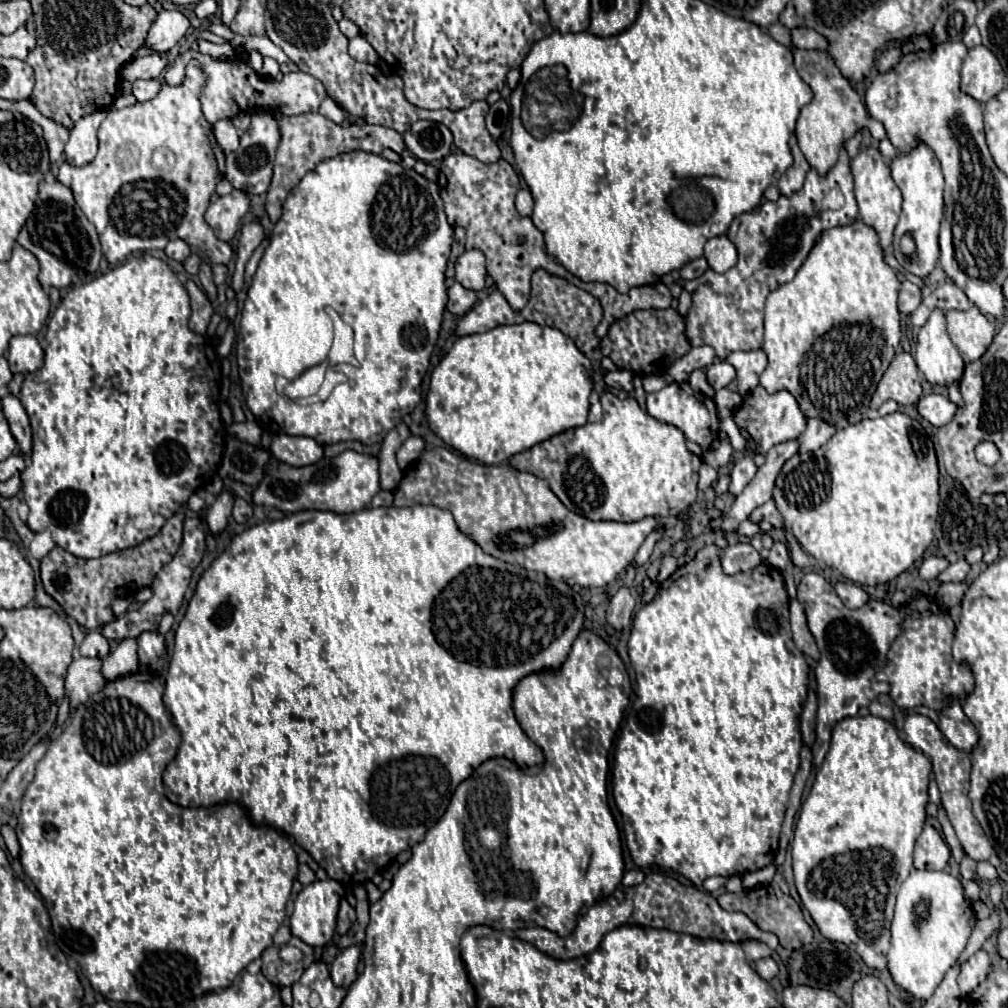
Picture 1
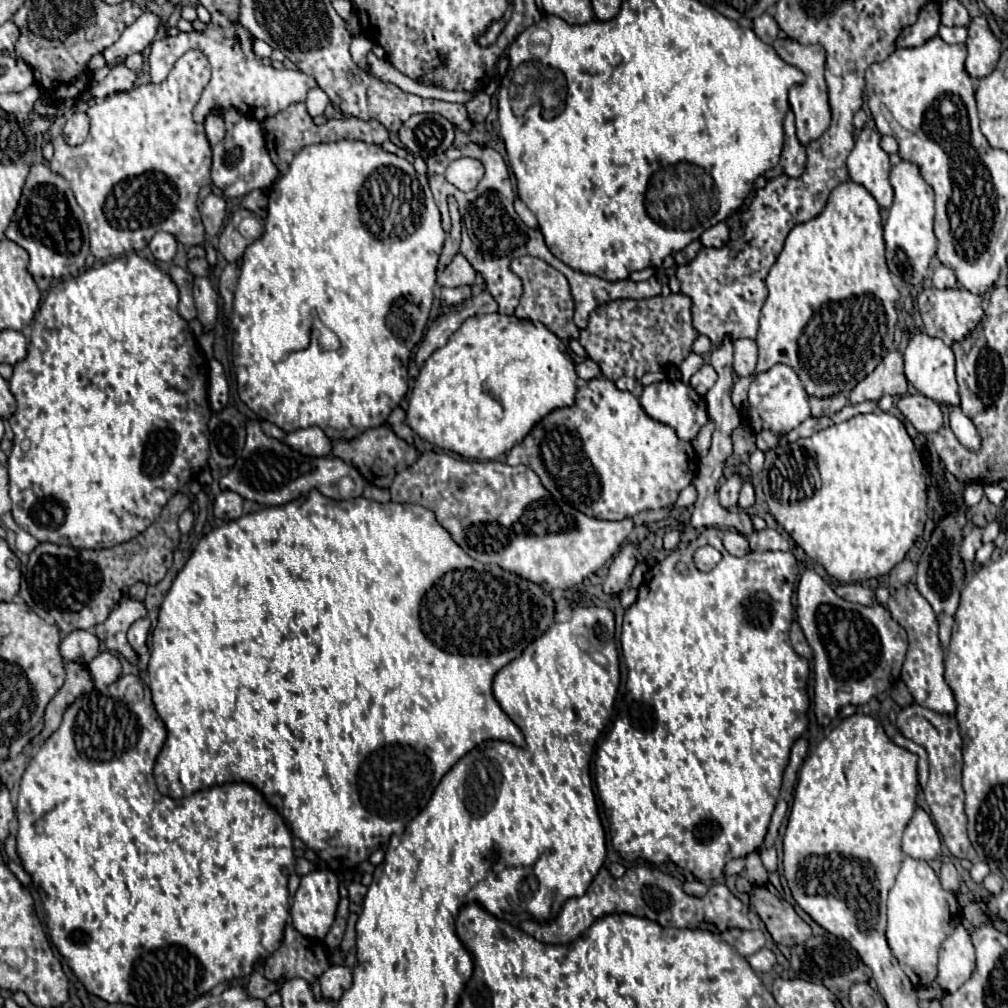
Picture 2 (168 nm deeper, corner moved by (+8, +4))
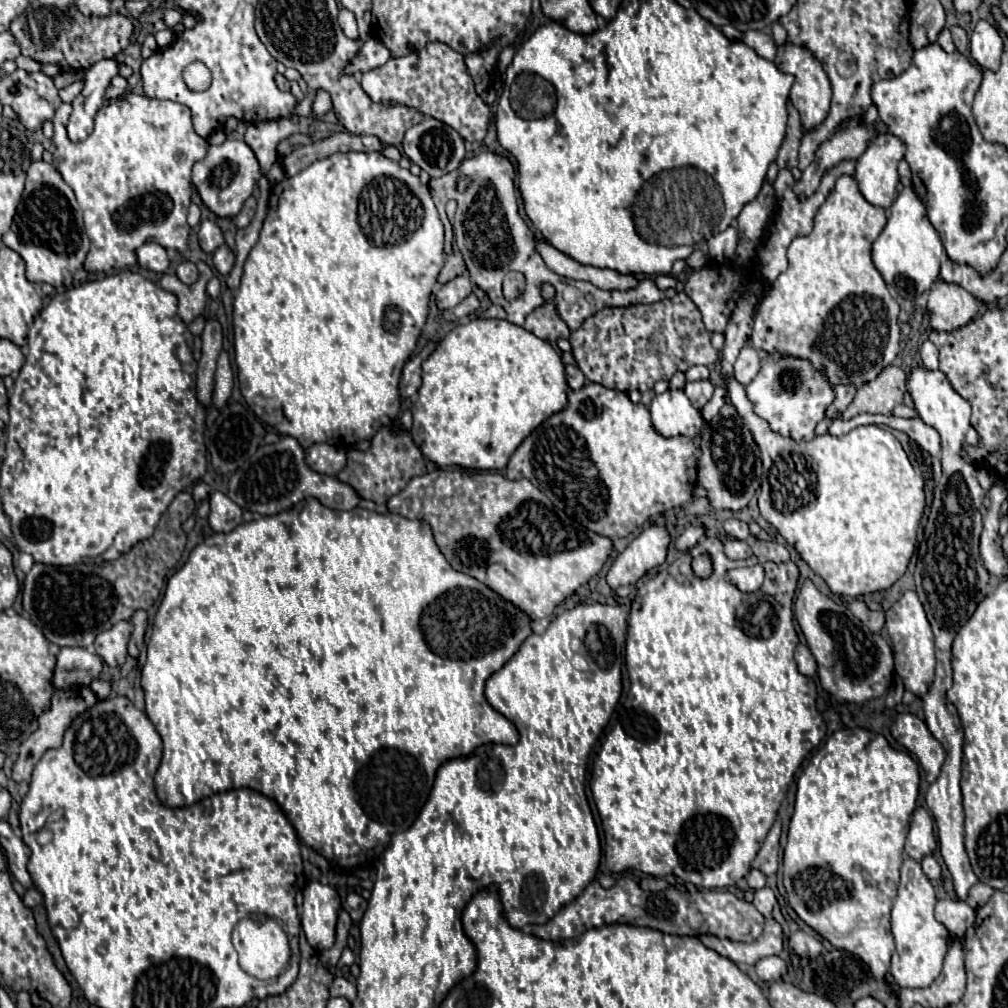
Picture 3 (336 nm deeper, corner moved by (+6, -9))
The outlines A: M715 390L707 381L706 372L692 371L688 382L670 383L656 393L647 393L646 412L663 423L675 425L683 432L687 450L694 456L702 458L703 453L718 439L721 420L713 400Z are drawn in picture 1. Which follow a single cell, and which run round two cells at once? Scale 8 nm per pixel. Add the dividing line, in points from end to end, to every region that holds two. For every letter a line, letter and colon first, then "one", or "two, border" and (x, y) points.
A: two, border (688, 382), (688, 385), (698, 394), (704, 394), (712, 398)

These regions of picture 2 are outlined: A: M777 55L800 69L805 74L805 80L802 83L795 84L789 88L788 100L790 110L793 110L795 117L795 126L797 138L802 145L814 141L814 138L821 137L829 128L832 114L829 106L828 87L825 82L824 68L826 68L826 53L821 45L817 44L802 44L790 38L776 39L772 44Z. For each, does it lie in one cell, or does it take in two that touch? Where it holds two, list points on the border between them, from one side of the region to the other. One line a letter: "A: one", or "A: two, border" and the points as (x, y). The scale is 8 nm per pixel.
A: one

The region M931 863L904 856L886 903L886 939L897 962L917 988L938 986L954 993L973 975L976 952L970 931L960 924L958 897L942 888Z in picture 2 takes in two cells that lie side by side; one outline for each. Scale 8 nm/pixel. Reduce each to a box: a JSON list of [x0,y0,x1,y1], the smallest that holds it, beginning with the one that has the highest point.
[[886,855,962,989],[935,924,976,993]]

